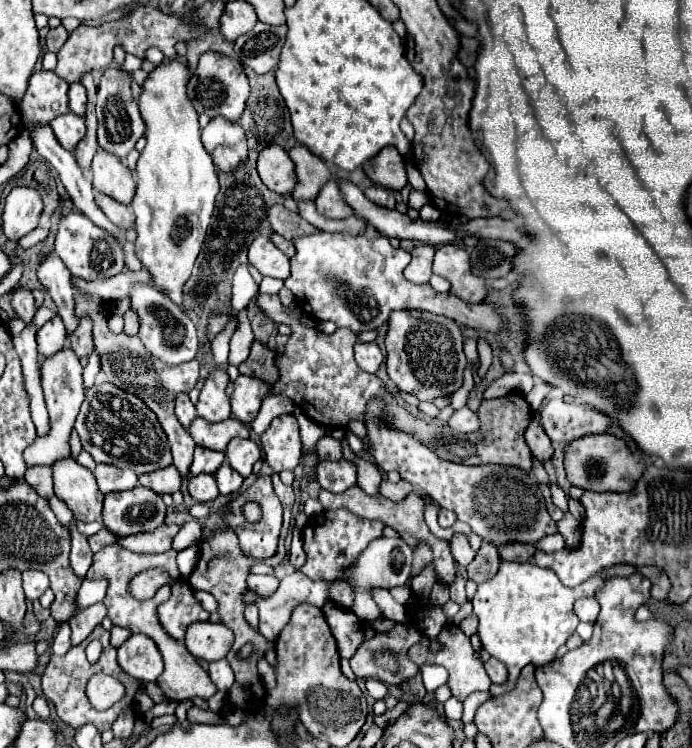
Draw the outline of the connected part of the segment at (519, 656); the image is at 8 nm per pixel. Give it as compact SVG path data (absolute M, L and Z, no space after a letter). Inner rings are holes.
M502 563L498 575L478 585L472 599L474 615L480 621L478 637L482 647L510 671L510 681L506 687L492 687L490 693L500 695L514 687L524 665L542 667L554 661L558 649L568 641L578 625L578 617L572 611L574 601L578 597L594 595L608 577L628 577L632 573L636 573L636 567L610 567L610 575L598 575L598 579L588 579L580 587L570 589L562 585L554 571L542 569L534 563Z

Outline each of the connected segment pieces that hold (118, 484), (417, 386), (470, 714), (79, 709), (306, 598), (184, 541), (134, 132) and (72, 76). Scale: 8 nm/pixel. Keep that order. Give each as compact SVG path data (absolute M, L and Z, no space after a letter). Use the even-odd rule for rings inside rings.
M98 463L94 469L94 477L98 481L98 487L102 493L112 493L112 491L124 491L132 489L138 483L138 477L130 469L120 469L114 465Z
M394 311L386 335L386 369L398 389L416 395L420 401L432 401L462 387L466 357L462 353L460 327L446 317L426 311Z
M474 691L464 699L464 715L462 715L462 723L468 723L474 719L476 709L490 697L488 691Z
M96 627L89 635L89 642L78 645L78 649L72 650L72 655L70 655L70 650L63 656L52 655L46 667L46 671L44 671L44 675L42 675L42 689L44 689L44 695L54 703L60 721L72 725L74 729L78 729L78 727L82 727L82 725L86 725L86 723L94 723L94 725L98 727L98 731L106 731L106 729L112 727L112 723L116 721L116 717L118 717L120 713L124 713L126 709L132 707L136 693L142 691L142 683L138 683L134 677L126 675L126 673L118 667L118 663L116 663L116 649L112 649L112 645L110 645L109 631L104 631L102 627ZM94 639L100 640L108 651L106 651L106 649L102 651L98 663L88 663L88 660L84 656L84 650L89 642ZM94 673L108 673L108 675L116 677L118 681L122 681L122 683L126 685L126 697L124 697L120 703L116 703L114 707L106 709L106 711L96 711L96 709L92 709L90 703L88 703L88 699L86 699L86 695L84 695L84 689L86 689L86 683L88 683L90 675L94 675Z
M295 571L288 575L288 577L284 577L284 579L280 581L278 591L276 591L272 597L268 597L268 599L260 599L260 597L256 597L254 593L248 593L248 597L246 597L246 601L256 601L258 609L260 609L260 633L262 633L268 641L276 641L276 639L278 639L282 627L288 623L288 617L290 617L290 613L292 613L292 609L294 609L296 605L300 605L300 603L310 603L310 605L322 607L328 599L330 599L330 585L326 585L324 581L318 581L318 583L316 583L316 581L312 581L312 579L309 579L300 571Z
M190 521L190 523L186 523L186 525L178 531L172 547L174 547L176 551L188 549L188 547L192 547L192 545L196 545L196 543L200 541L200 535L202 535L202 525L200 525L198 521Z
M110 65L102 81L98 85L98 103L96 103L96 117L98 117L98 147L120 157L122 161L134 149L136 141L144 135L146 123L138 111L138 103L132 99L130 93L130 75Z
M210 1L204 3L202 7L198 7L194 11L196 19L200 21L200 25L174 15L174 13L162 13L160 9L154 7L136 7L132 9L128 15L124 15L122 19L110 21L110 23L102 23L98 27L88 27L88 25L80 25L76 31L70 33L68 41L62 45L62 49L58 51L58 65L56 65L56 75L62 77L66 83L74 83L80 81L84 73L88 71L104 71L110 63L112 63L112 49L116 45L124 47L126 53L132 53L136 57L144 57L146 49L150 47L158 47L168 59L176 59L176 43L178 41L194 41L194 39L202 39L206 37L210 31L218 31L220 29L220 17L224 11L224 3L218 1Z

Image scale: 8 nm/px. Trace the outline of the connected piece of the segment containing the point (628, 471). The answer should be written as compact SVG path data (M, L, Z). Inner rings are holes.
M608 433L602 435L590 435L582 439L574 439L566 447L566 459L564 459L566 475L568 481L580 489L590 489L590 491L632 491L636 481L644 475L646 463L638 459L628 445Z

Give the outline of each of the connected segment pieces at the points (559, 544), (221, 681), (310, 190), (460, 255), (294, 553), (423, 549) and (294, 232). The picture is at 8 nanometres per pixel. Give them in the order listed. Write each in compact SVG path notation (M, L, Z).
M554 533L554 535L548 535L546 539L542 539L538 543L538 547L542 551L560 551L562 547L566 547L566 539L564 539L562 533Z
M222 659L222 661L212 661L210 663L210 667L208 667L208 675L210 675L210 679L216 683L216 687L218 687L218 691L228 691L230 687L232 687L232 683L234 683L234 673L232 673L232 669L230 669L230 665Z
M294 147L290 151L290 159L296 163L298 183L292 189L294 201L314 201L324 187L324 183L332 177L330 169L318 155L310 153L306 147Z
M446 243L438 247L434 273L450 281L450 295L456 295L468 303L480 303L490 293L490 285L482 277L472 275L470 255L458 243Z
M294 529L292 531L292 545L290 545L290 563L294 569L302 567L302 563L306 561L306 553L302 547L302 531Z
M418 543L418 547L414 547L414 561L412 561L412 577L416 577L428 563L432 561L432 551L426 543Z
M274 205L268 213L268 219L274 227L274 231L282 237L286 237L288 241L294 241L298 237L304 237L304 235L312 235L312 233L318 233L318 229L314 225L310 225L308 221L304 221L298 213L292 213L288 211L284 205Z

